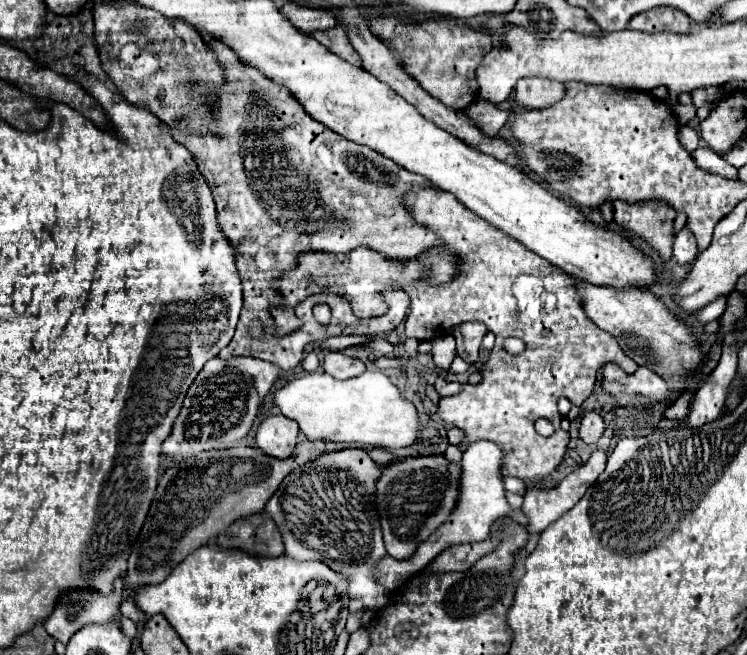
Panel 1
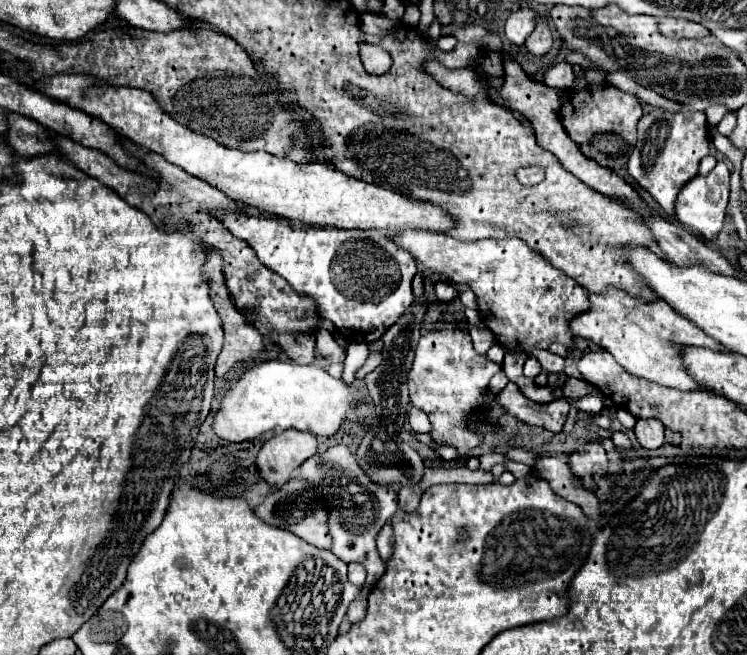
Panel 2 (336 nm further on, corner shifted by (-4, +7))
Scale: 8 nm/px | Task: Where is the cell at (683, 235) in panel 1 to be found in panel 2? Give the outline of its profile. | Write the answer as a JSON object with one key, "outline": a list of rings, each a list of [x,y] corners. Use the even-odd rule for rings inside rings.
{"outline":[[[720,161],[710,171],[710,175],[706,175],[706,177],[698,175],[692,181],[688,181],[688,185],[684,185],[684,189],[680,191],[680,195],[676,199],[676,219],[686,229],[694,231],[694,235],[698,235],[702,241],[712,243],[724,225],[728,195],[730,195],[730,169],[726,167],[726,163]]]}

